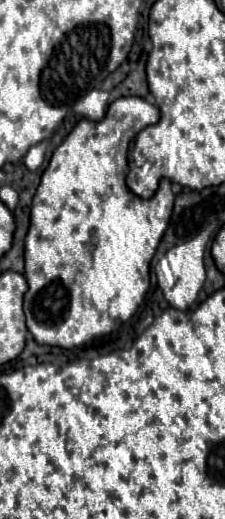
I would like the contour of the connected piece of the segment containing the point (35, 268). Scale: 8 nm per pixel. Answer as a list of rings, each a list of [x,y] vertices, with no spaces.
[[[123,96],[123,98],[117,98],[115,102],[109,104],[107,112],[105,112],[105,118],[99,120],[99,122],[93,122],[93,120],[79,120],[77,126],[69,132],[69,136],[55,148],[51,160],[49,160],[49,166],[45,168],[45,172],[41,174],[41,182],[39,182],[39,188],[33,196],[33,206],[31,206],[31,222],[29,222],[29,230],[27,230],[27,236],[25,236],[25,278],[27,278],[27,284],[29,284],[29,290],[25,292],[25,300],[23,300],[23,310],[25,310],[25,318],[27,318],[27,330],[33,334],[35,342],[37,344],[49,344],[49,346],[59,346],[59,348],[77,348],[77,346],[83,346],[87,342],[91,342],[93,338],[97,336],[103,336],[103,334],[109,334],[113,330],[117,330],[123,322],[127,322],[135,310],[139,308],[139,304],[143,302],[145,298],[145,292],[149,292],[150,285],[150,264],[155,250],[157,250],[157,244],[159,240],[163,238],[163,232],[169,224],[169,216],[171,216],[171,210],[173,210],[173,196],[172,183],[163,178],[161,184],[157,188],[157,192],[153,194],[151,200],[143,200],[139,196],[135,196],[127,184],[125,184],[125,176],[129,172],[129,166],[127,166],[127,148],[129,148],[129,142],[133,140],[133,136],[143,130],[145,126],[149,124],[157,124],[159,122],[159,110],[157,106],[149,104],[145,98],[139,98],[139,96]]]

